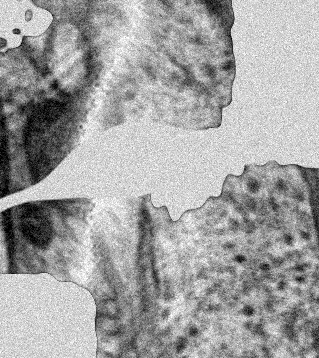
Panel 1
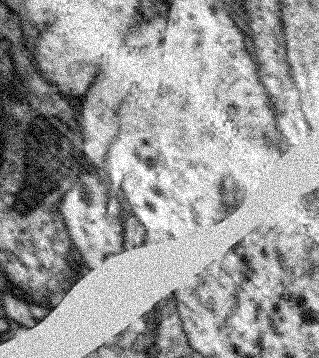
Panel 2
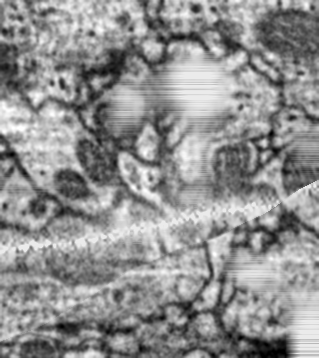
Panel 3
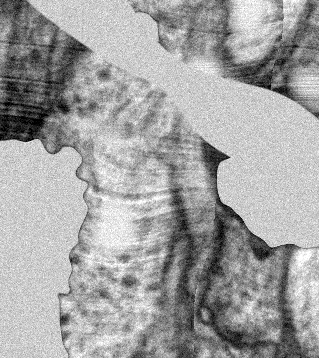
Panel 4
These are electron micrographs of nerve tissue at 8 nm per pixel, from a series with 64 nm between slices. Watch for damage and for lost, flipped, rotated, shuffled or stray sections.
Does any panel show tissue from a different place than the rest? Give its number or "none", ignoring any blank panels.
3

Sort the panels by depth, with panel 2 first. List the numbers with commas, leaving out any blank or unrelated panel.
2, 4, 1

